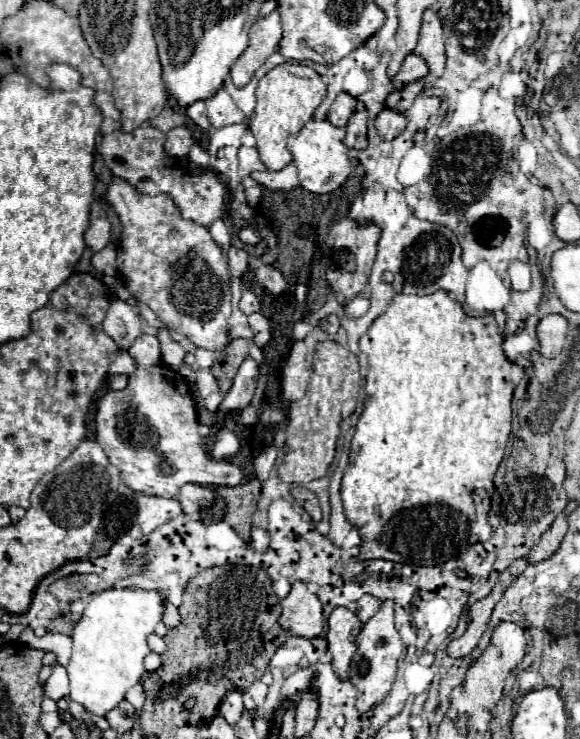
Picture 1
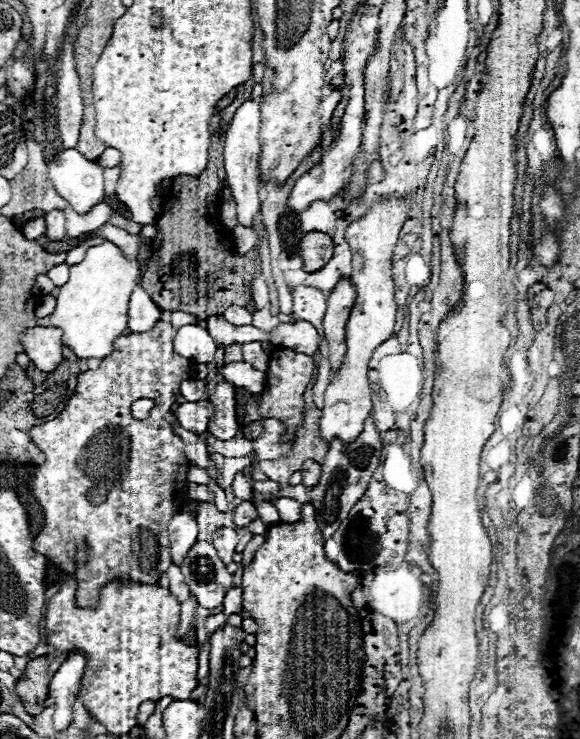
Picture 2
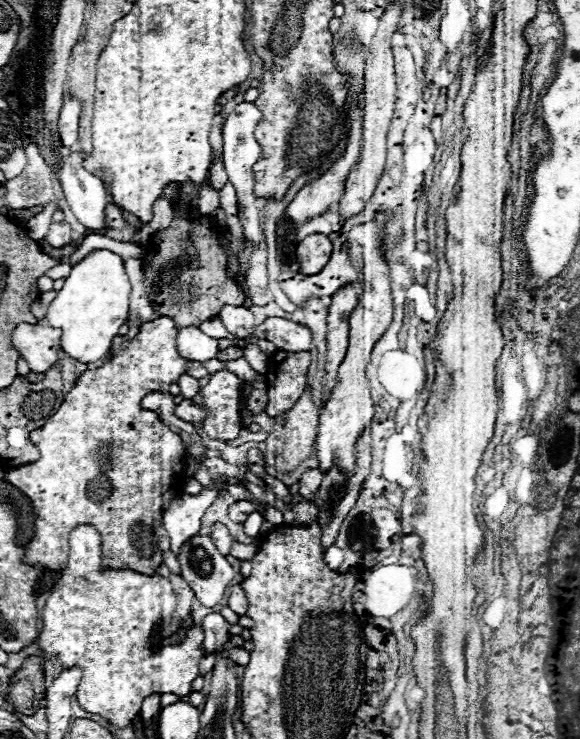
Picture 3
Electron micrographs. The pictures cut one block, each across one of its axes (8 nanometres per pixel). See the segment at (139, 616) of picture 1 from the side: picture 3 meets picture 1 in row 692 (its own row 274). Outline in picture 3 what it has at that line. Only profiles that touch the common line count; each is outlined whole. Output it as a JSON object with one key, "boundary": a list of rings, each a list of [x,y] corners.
{"boundary":[[[94,250],[80,264],[72,266],[70,276],[48,306],[46,322],[62,328],[60,346],[76,362],[96,362],[108,352],[112,338],[128,316],[130,282],[124,272],[124,262],[110,250]]]}

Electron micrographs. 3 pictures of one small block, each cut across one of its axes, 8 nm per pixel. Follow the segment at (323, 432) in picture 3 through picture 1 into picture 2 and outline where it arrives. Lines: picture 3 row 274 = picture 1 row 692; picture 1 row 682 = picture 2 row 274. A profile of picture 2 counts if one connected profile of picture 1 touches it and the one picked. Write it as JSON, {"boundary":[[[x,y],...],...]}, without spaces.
{"boundary":[[[382,200],[376,202],[372,212],[352,222],[346,228],[346,242],[352,250],[352,284],[356,286],[356,304],[350,312],[346,324],[346,344],[348,352],[340,370],[332,376],[330,386],[324,394],[324,408],[320,418],[320,434],[326,444],[332,440],[342,440],[350,444],[364,428],[364,420],[372,412],[370,384],[368,384],[368,360],[376,346],[394,334],[396,302],[394,302],[394,282],[392,282],[392,250],[398,242],[398,232],[408,220],[410,202],[408,200]]]}

